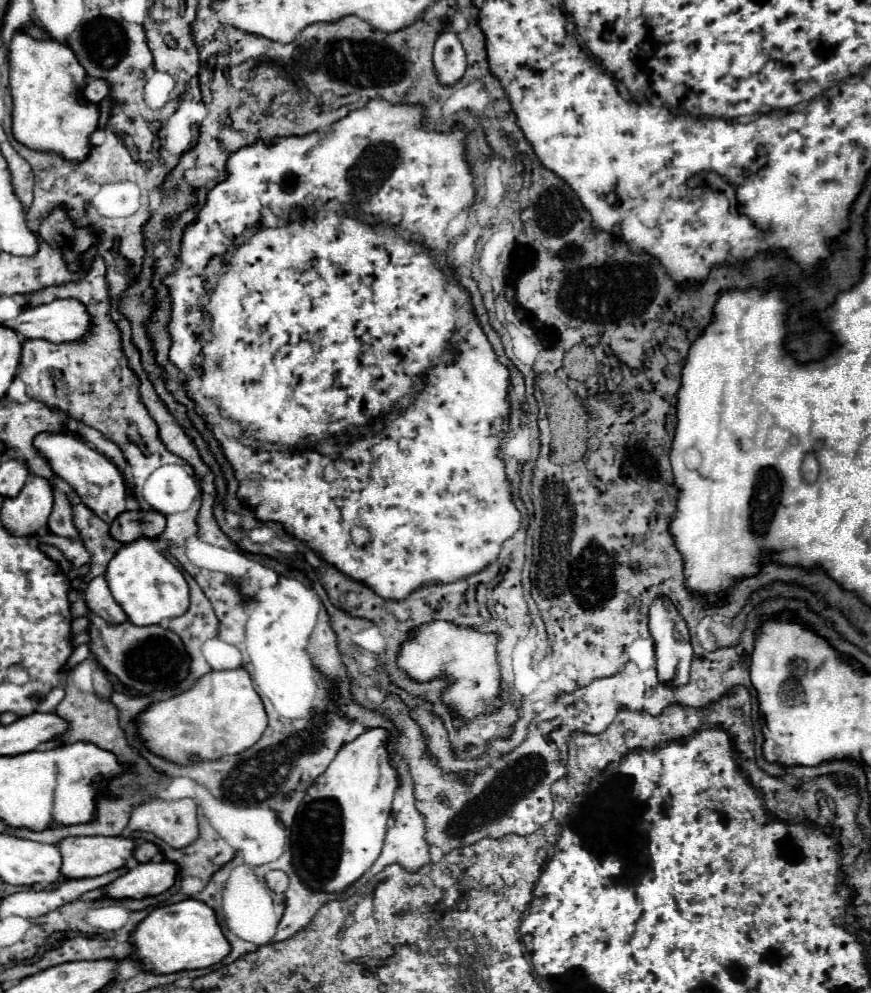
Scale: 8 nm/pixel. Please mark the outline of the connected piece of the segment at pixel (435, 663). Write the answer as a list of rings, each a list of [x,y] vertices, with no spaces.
[[[432,620],[432,622],[420,624],[414,630],[410,630],[410,638],[404,640],[400,650],[398,650],[396,666],[400,670],[404,670],[416,682],[430,682],[434,678],[446,678],[446,688],[442,692],[442,700],[448,706],[454,728],[460,728],[468,720],[474,720],[476,716],[490,714],[490,712],[498,710],[500,692],[502,692],[500,690],[502,674],[500,674],[500,666],[498,666],[498,660],[496,660],[498,640],[500,640],[500,636],[494,634],[494,632],[480,632],[476,628],[458,626],[458,624],[446,622],[446,620]]]

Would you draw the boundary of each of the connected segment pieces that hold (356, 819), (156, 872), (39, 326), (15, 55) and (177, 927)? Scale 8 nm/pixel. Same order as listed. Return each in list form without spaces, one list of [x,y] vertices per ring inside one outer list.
[[[366,730],[354,742],[340,748],[328,770],[308,788],[292,826],[292,866],[308,888],[340,894],[376,862],[384,844],[396,786],[396,770],[390,766],[390,756],[386,752],[386,730]]]
[[[146,862],[128,870],[108,886],[104,886],[102,898],[124,900],[124,898],[146,898],[166,892],[176,878],[176,868],[164,862]]]
[[[54,300],[50,304],[42,304],[42,306],[36,306],[36,308],[22,310],[18,318],[6,320],[6,322],[2,322],[2,326],[22,334],[26,340],[44,338],[44,340],[50,340],[50,342],[68,342],[68,340],[84,338],[84,332],[90,328],[90,316],[78,300]]]
[[[16,32],[10,44],[10,90],[14,100],[14,138],[28,148],[52,148],[52,152],[60,152],[68,156],[68,160],[80,160],[84,152],[90,148],[88,136],[98,128],[98,108],[96,104],[88,104],[88,100],[80,100],[80,88],[88,84],[86,70],[80,68],[74,52],[68,44],[58,40],[36,40],[26,32]]]
[[[194,898],[154,908],[142,922],[136,924],[128,940],[134,948],[136,960],[140,960],[144,968],[154,974],[208,968],[212,964],[218,964],[230,952],[230,944],[216,922],[214,910]]]

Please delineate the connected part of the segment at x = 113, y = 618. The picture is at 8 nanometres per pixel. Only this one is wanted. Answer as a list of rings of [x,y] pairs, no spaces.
[[[96,576],[88,582],[84,600],[92,612],[96,612],[100,618],[108,620],[110,624],[124,622],[124,612],[120,612],[120,606],[112,600],[112,594],[108,592],[108,584],[106,584],[104,576]]]

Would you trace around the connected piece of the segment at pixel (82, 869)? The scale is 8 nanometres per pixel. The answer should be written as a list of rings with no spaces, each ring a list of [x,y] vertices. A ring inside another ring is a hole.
[[[70,836],[56,844],[62,854],[60,874],[66,878],[92,878],[112,872],[132,856],[132,838]]]

